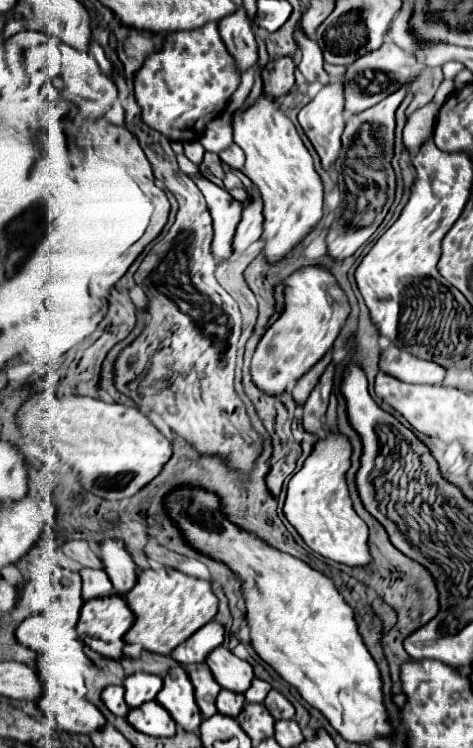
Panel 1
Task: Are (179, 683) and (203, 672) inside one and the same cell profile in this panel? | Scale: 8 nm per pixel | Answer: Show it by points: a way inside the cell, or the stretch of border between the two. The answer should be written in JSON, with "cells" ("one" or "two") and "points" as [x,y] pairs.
{"cells":"two","points":[[188,675],[194,687],[195,701],[199,706],[200,714],[202,715],[202,720]]}

